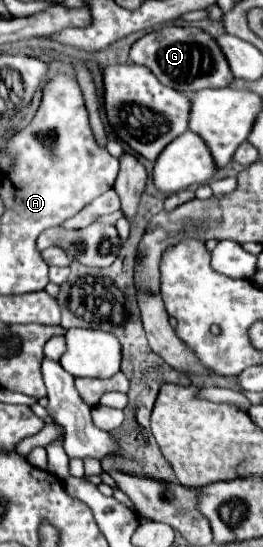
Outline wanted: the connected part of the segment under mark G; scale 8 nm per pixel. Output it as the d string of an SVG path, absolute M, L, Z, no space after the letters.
M164 26L156 32L150 32L136 40L130 48L130 60L134 64L142 64L152 70L152 74L164 84L178 92L194 92L202 88L222 88L228 86L232 72L218 50L218 44L212 36L202 32L200 28L182 28L182 26Z

